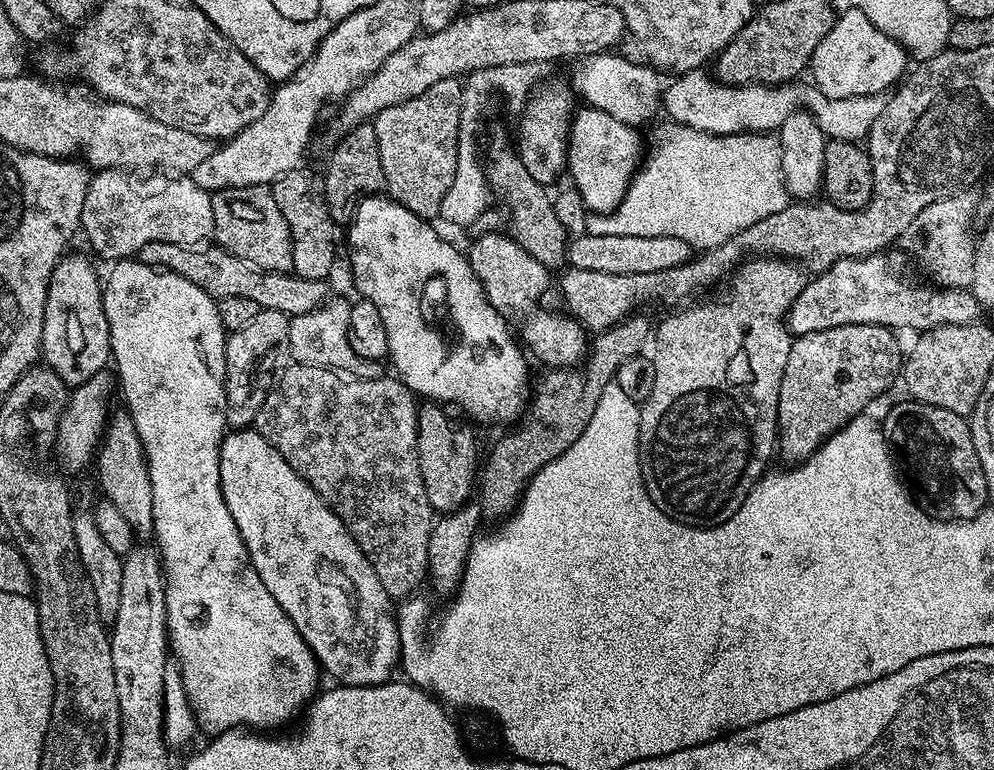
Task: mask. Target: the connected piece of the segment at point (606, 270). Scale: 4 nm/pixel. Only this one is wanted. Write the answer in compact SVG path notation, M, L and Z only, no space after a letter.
M590 234L572 236L566 245L566 260L578 270L594 270L598 274L654 274L658 270L670 270L679 264L687 264L690 259L690 246L682 238L638 238L630 234Z

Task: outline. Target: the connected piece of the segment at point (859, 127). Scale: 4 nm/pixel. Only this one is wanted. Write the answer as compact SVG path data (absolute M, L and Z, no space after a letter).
M680 74L672 85L662 92L662 108L676 126L707 132L709 136L737 136L740 132L775 133L790 114L806 111L818 122L822 134L828 140L863 141L877 120L886 110L886 99L879 96L855 96L854 98L830 98L817 90L811 82L789 82L775 86L756 86L749 90L733 86L704 74Z

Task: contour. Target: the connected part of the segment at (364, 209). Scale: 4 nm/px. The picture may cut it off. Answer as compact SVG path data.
M387 195L367 196L357 206L356 213L352 215L346 228L348 231L348 260L352 263L352 280L356 283L357 290L360 291L359 295L363 299L374 302L374 306L378 306L378 314L382 314L382 326L386 326L387 359L392 360L393 366L396 367L395 375L409 390L428 402L443 402L445 405L457 404L458 407L465 408L476 420L485 420L488 424L509 423L508 425L511 425L523 417L530 403L530 380L528 384L528 364L524 361L525 353L514 339L513 329L512 332L508 329L511 328L509 321L500 316L498 310L494 310L494 306L490 306L490 302L485 298L482 286L468 264L467 255L461 249L459 252L450 241L443 240L428 224L431 223L425 217L406 210L406 206L402 206Z

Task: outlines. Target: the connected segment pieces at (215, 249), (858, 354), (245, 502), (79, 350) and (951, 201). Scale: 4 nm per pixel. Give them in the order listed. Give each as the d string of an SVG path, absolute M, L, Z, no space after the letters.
M154 242L140 249L138 260L139 263L160 269L161 272L184 276L186 282L194 282L194 286L206 290L206 294L217 301L222 298L250 298L250 302L258 302L261 310L278 310L289 318L319 308L330 296L328 280L311 280L292 272L261 272L219 246L187 248L174 242Z
M843 324L834 326L830 330L818 330L805 336L797 336L790 346L790 358L786 358L786 370L782 374L782 386L780 387L780 401L778 402L778 414L776 415L776 427L778 429L778 452L785 456L788 462L803 462L813 456L824 443L825 439L832 436L839 428L845 428L855 416L861 415L864 408L871 400L876 400L892 383L897 383L902 372L902 352L900 356L900 344L896 341L897 333L890 328L884 328L880 324Z
M255 430L229 431L220 443L220 489L222 498L226 502L226 510L230 510L230 518L234 518L238 526L238 534L242 534L242 542L250 554L254 570L258 570L258 578L262 578L262 586L266 586L266 590L274 594L274 602L278 602L278 606L286 610L290 622L294 622L294 626L300 631L312 653L316 655L316 663L321 669L327 675L329 672L336 679L333 681L340 686L378 686L389 683L393 679L392 671L397 671L400 663L397 609L394 607L392 597L386 594L386 590L382 590L382 582L378 582L378 574L374 574L374 566L370 566L366 554L362 554L358 542L354 542L350 530L346 530L338 514L330 510L328 503L288 465L286 458L282 458L282 454L278 454L278 450L274 450L274 446L270 446L270 442L266 442L266 438L262 438L262 434Z
M65 254L56 261L52 275L48 277L48 297L44 307L44 325L40 339L42 360L47 367L53 368L65 384L75 386L84 384L94 374L105 371L109 367L112 347L110 346L110 326L106 322L104 309L104 289L102 276L84 256Z
M972 190L955 192L952 196L938 198L938 202L930 202L907 230L906 241L917 262L936 275L935 283L940 288L968 290L974 282L977 237L974 232L972 236L972 219L976 216L976 208L978 212L978 196L974 193Z

